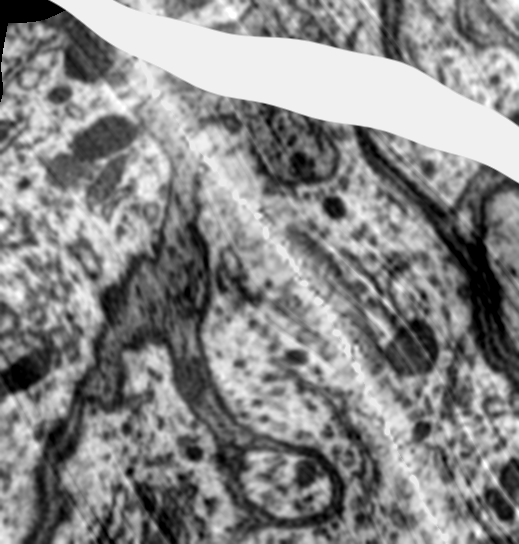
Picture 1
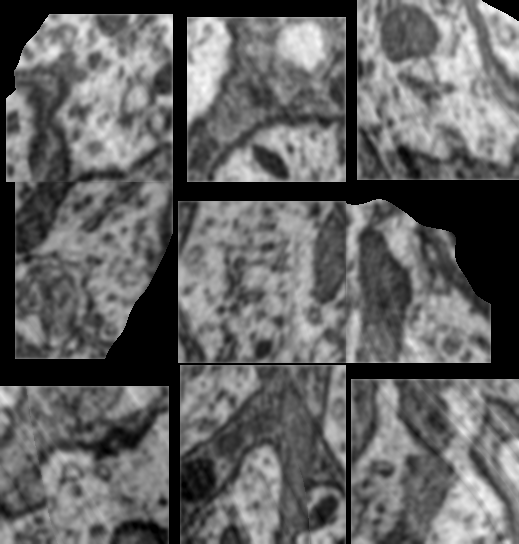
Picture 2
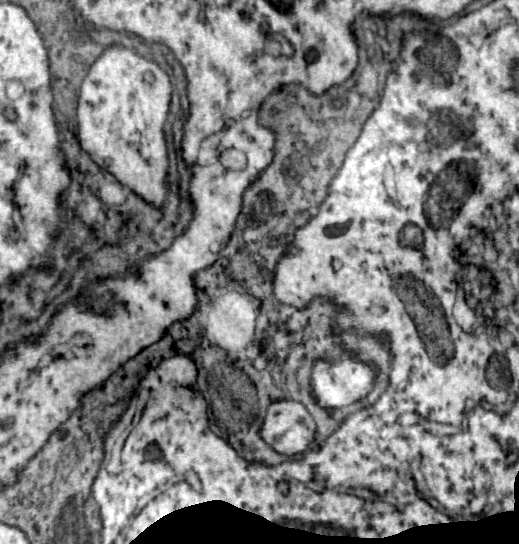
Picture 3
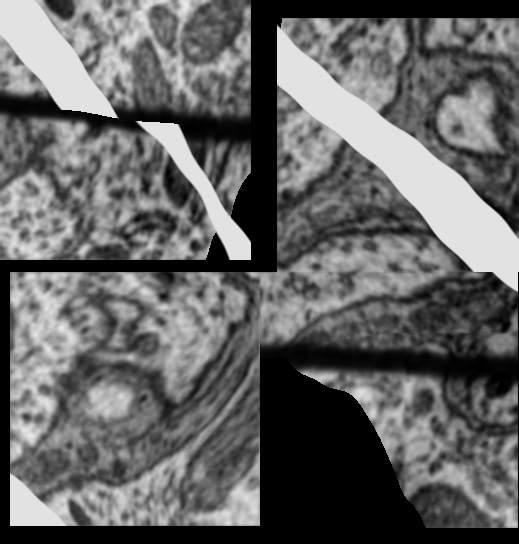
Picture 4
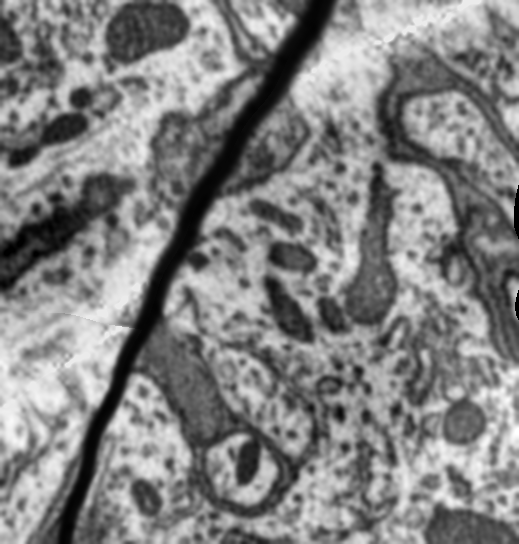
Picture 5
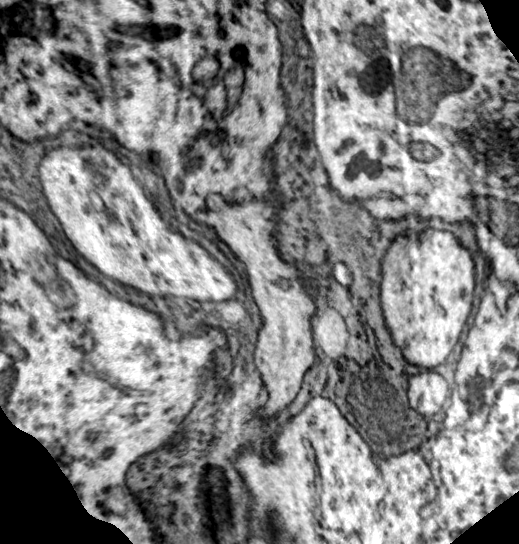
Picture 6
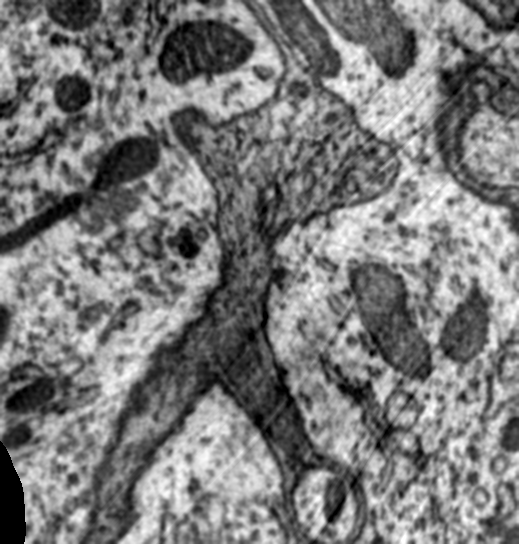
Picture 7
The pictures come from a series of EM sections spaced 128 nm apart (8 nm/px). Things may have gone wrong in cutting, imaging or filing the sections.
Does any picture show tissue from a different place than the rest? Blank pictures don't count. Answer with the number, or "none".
none

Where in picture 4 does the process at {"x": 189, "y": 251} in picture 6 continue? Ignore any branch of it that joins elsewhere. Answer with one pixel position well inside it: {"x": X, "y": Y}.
{"x": 468, "y": 123}

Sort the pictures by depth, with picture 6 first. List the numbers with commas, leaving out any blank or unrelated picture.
6, 3, 4, 2, 5, 7, 1

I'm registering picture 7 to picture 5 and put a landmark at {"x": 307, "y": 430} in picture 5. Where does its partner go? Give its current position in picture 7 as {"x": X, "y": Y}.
{"x": 384, "y": 462}

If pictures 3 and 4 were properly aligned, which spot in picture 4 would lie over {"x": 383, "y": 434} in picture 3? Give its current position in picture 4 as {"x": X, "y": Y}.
{"x": 50, "y": 215}

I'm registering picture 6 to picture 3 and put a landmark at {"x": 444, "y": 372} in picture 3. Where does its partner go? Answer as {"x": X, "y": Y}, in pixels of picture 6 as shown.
{"x": 512, "y": 237}

